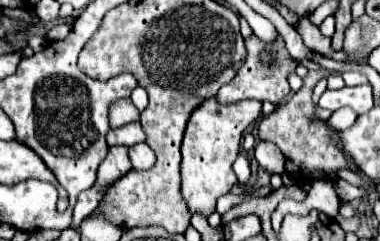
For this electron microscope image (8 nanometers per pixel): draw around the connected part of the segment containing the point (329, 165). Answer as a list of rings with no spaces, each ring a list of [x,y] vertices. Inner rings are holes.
[[[309,71],[309,75],[303,79],[305,85],[301,87],[301,91],[293,93],[289,101],[277,107],[271,115],[265,115],[259,121],[259,129],[257,129],[257,137],[261,141],[271,141],[281,149],[281,153],[285,155],[285,171],[299,185],[313,183],[317,179],[339,181],[339,169],[347,169],[347,157],[341,149],[341,143],[333,127],[329,125],[329,121],[315,117],[317,105],[311,99],[311,91],[323,75],[329,75],[329,71]]]

